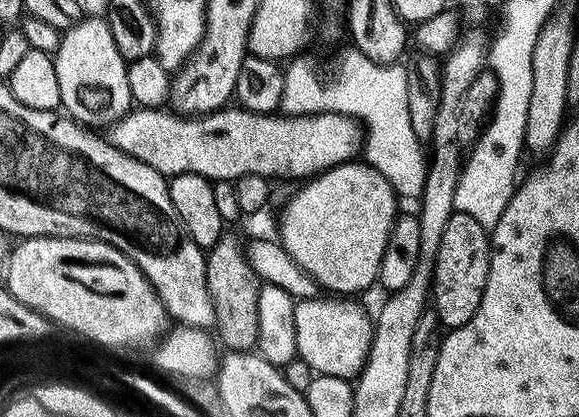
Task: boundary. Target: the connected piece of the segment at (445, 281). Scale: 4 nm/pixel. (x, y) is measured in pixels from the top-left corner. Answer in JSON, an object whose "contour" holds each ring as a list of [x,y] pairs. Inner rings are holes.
{"contour":[[[455,210],[448,218],[446,225],[440,228],[442,237],[438,240],[438,257],[434,260],[434,288],[432,284],[432,312],[438,315],[443,329],[459,328],[476,314],[476,306],[480,306],[480,298],[484,298],[484,286],[488,282],[488,266],[490,265],[490,237],[488,229],[472,214],[464,214]]]}

